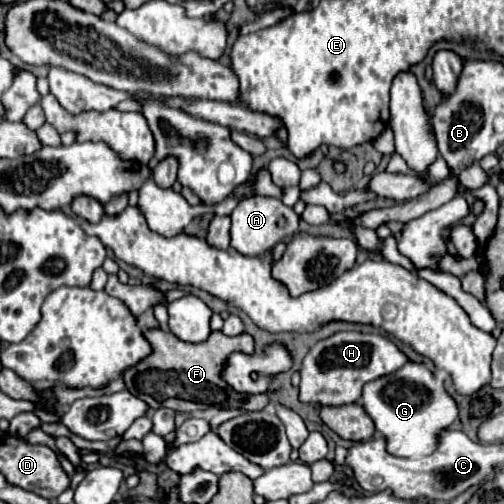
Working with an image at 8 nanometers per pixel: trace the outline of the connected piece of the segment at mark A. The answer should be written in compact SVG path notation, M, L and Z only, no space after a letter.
M256 195L252 199L244 199L232 211L232 247L248 257L264 255L276 243L292 237L298 231L300 217L294 213L292 207L286 207L280 199Z

